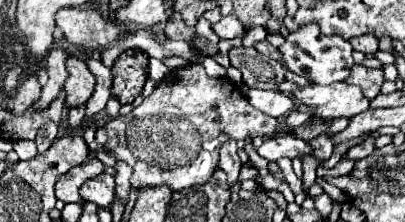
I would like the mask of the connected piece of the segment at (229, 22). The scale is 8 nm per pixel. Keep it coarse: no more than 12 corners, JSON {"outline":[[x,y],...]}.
{"outline":[[221,16],[211,26],[219,38],[245,36],[235,16]]}

